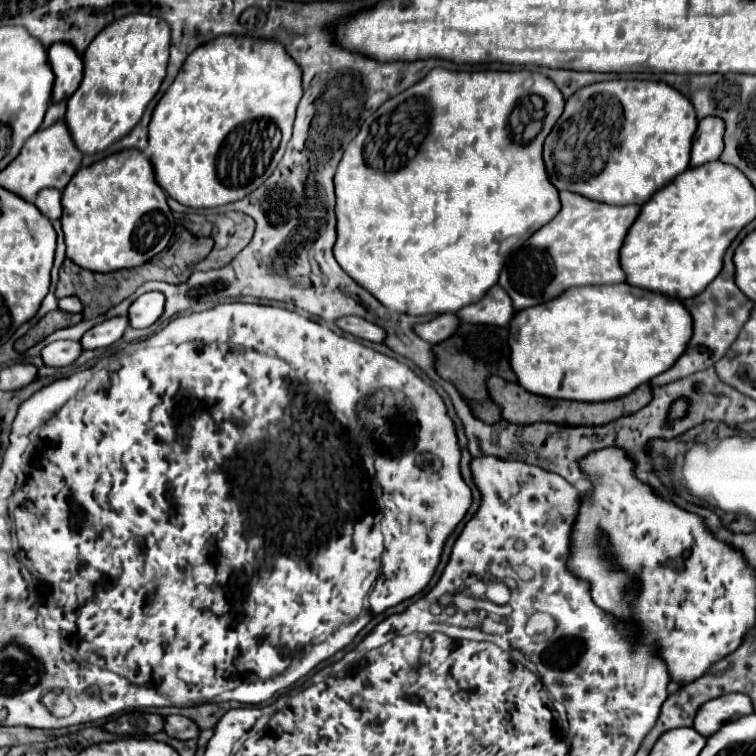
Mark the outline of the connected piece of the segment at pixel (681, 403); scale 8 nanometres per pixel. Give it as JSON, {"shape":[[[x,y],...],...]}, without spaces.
{"shape":[[[680,397],[676,403],[672,403],[672,409],[668,413],[668,421],[676,421],[676,419],[684,417],[684,413],[688,413],[688,401],[684,401],[684,397]]]}

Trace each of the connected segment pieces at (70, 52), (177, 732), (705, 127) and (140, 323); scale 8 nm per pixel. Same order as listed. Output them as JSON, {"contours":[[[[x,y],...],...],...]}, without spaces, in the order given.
{"contours":[[[[54,43],[48,47],[48,57],[52,71],[56,75],[54,89],[52,89],[52,101],[58,103],[62,99],[68,99],[80,85],[82,73],[84,73],[84,61],[82,55],[70,45],[70,43]]],[[[180,715],[166,717],[164,731],[176,739],[196,739],[200,735],[198,725],[194,721],[190,721],[188,717],[180,717]]],[[[704,117],[692,141],[692,165],[716,161],[724,149],[724,121],[720,117]]],[[[158,291],[144,293],[130,305],[130,313],[128,313],[130,327],[146,329],[154,321],[158,321],[162,311],[164,311],[164,295]]]]}

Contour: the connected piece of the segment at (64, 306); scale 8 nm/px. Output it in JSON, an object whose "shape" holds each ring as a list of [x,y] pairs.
{"shape":[[[64,297],[58,301],[58,307],[62,311],[68,311],[68,313],[80,313],[82,311],[82,303],[78,297]]]}

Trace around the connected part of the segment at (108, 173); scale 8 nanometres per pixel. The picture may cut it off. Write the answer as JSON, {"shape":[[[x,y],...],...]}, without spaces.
{"shape":[[[122,149],[90,167],[78,169],[62,191],[62,231],[66,241],[66,257],[76,261],[76,265],[100,273],[118,271],[124,267],[138,267],[158,255],[170,241],[174,233],[174,217],[166,203],[164,189],[154,179],[154,167],[150,159],[138,149]]]}

